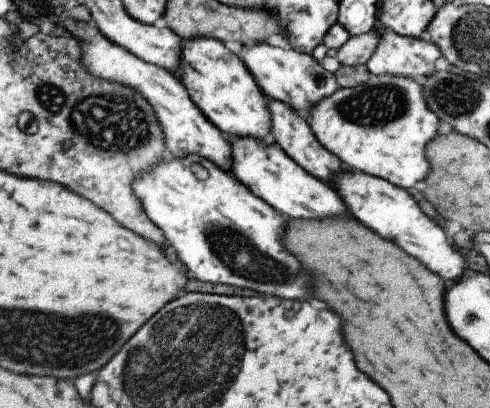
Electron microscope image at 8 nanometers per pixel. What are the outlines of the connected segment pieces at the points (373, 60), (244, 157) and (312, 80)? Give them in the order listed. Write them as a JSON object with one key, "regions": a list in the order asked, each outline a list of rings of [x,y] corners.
{"regions":[[[[378,7],[376,9],[375,27],[379,30],[379,43],[378,46],[375,46],[372,56],[366,64],[370,74],[378,76],[390,74],[422,80],[424,76],[434,72],[434,62],[442,56],[438,45],[422,38],[403,37],[394,31],[389,31],[378,20],[380,15],[381,8]]],[[[225,135],[225,139],[231,146],[230,173],[253,192],[254,196],[274,206],[274,210],[278,210],[280,214],[286,214],[290,218],[322,220],[324,216],[338,216],[347,212],[346,205],[328,183],[306,172],[278,144],[261,141],[250,135],[240,138]]],[[[260,41],[234,47],[234,50],[267,98],[285,102],[302,115],[306,115],[319,100],[334,94],[339,87],[334,74],[324,69],[311,54],[296,52],[292,47],[286,50]]]]}

